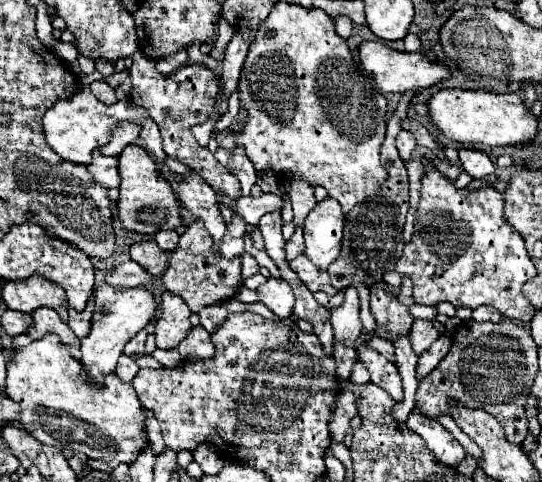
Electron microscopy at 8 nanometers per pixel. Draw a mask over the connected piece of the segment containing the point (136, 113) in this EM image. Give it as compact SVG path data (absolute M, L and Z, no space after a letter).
M81 88L71 100L59 100L53 108L49 108L43 116L43 128L47 136L47 144L65 160L71 160L75 164L89 164L91 152L99 148L101 144L107 144L111 140L113 128L119 122L133 122L143 124L149 120L149 114L131 102L115 102L111 106L105 106L99 102L89 88Z

